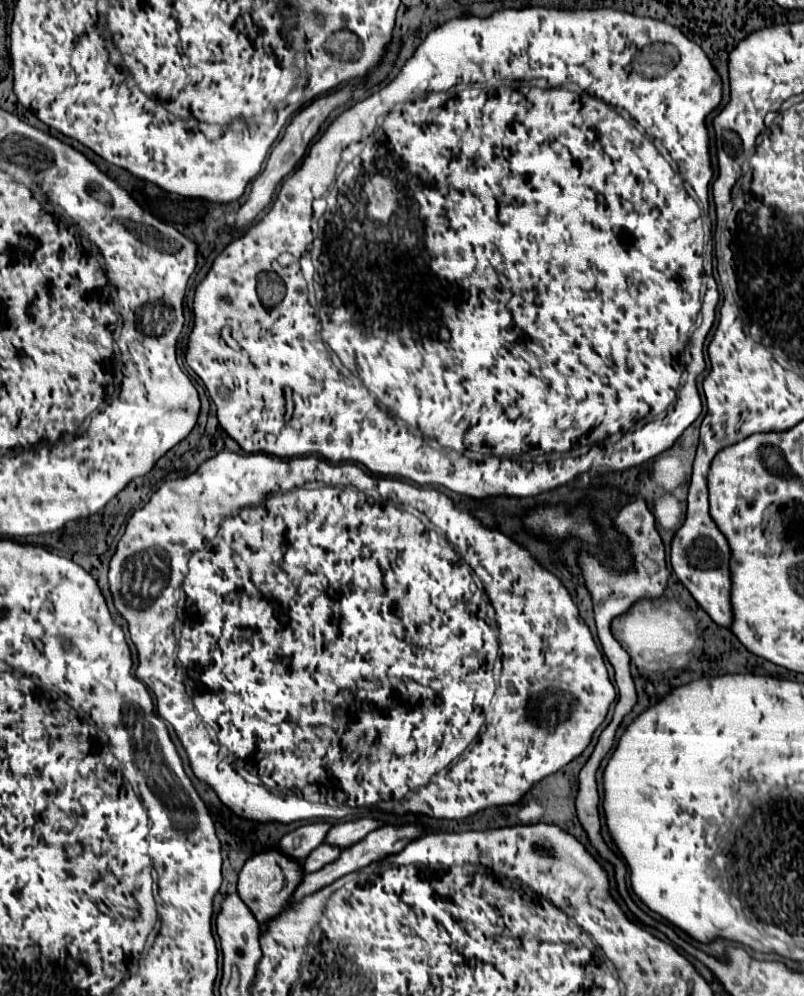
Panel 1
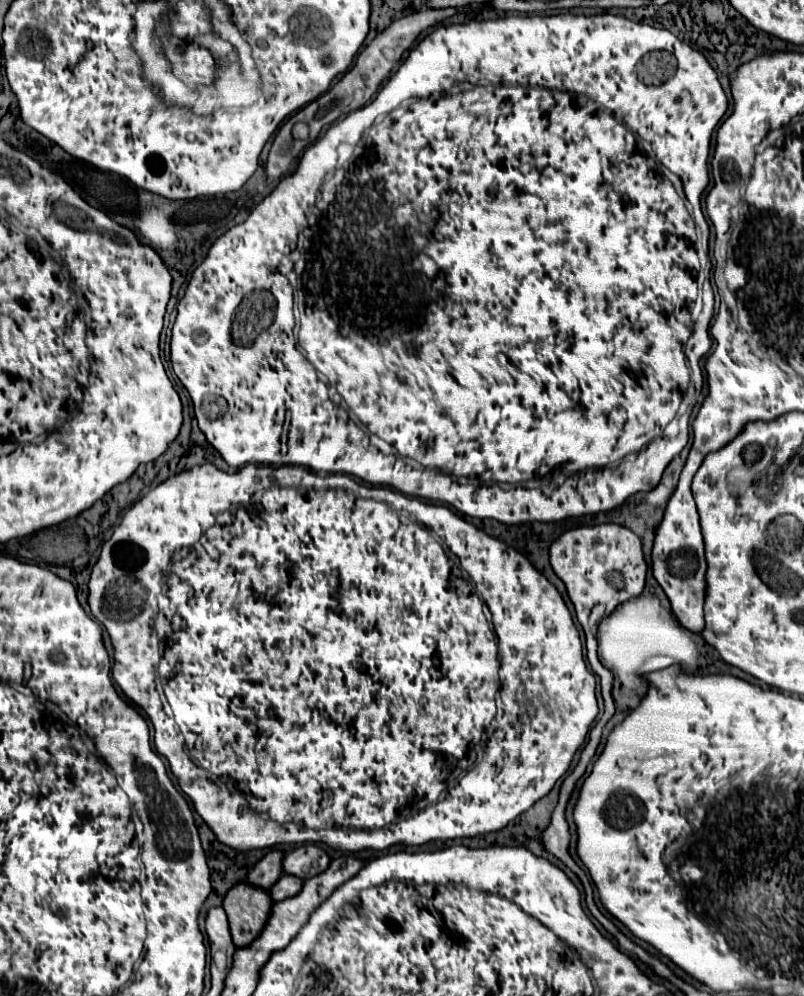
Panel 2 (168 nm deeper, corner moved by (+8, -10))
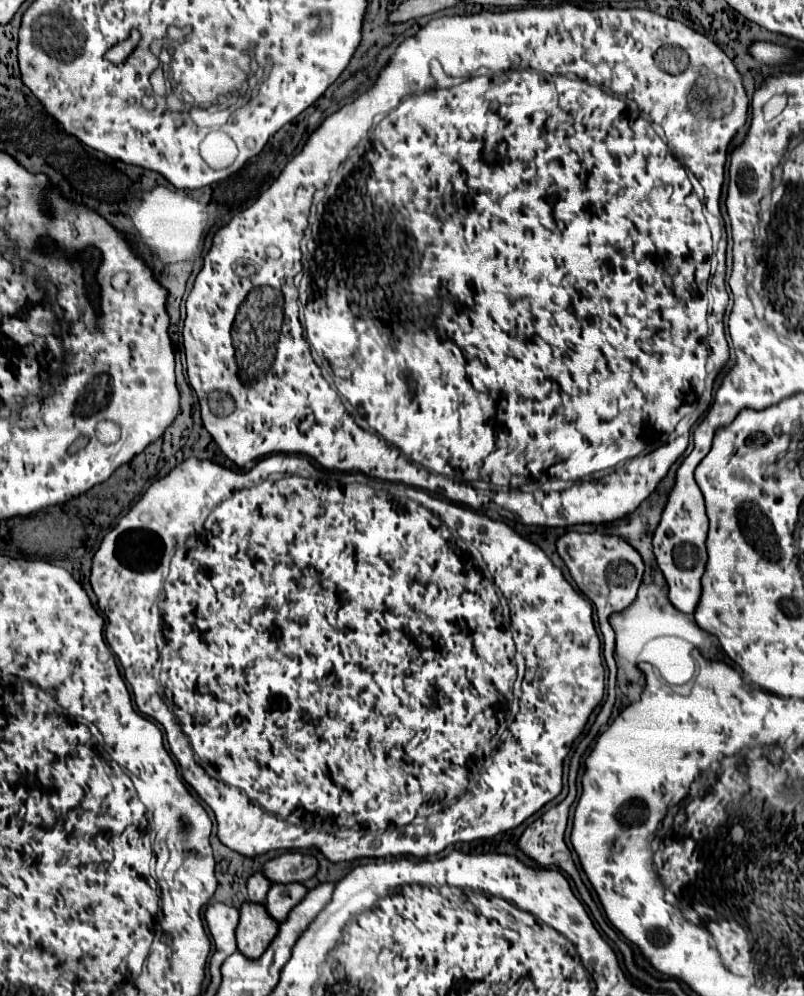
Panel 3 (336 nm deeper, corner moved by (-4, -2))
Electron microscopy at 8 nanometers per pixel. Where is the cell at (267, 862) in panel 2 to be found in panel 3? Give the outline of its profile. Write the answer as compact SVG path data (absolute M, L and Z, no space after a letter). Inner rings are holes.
M255 873L249 881L247 881L247 899L251 903L263 903L265 897L267 897L267 889L271 887L271 883L261 877L259 873Z

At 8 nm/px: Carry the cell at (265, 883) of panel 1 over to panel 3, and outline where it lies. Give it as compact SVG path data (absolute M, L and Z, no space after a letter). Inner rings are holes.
M249 901L243 903L241 919L237 925L237 949L247 959L259 959L275 939L277 931L277 921L267 915L263 905L253 905Z

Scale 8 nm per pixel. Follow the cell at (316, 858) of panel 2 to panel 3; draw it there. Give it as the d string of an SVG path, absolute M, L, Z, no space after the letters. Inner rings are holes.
M283 853L271 861L267 861L261 873L271 883L305 883L317 871L317 859L313 855L303 853Z

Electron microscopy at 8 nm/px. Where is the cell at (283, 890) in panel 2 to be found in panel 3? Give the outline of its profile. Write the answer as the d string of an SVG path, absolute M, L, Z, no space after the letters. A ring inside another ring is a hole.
M287 883L287 885L273 885L267 893L265 909L269 917L273 917L277 923L283 923L291 909L307 895L307 889L301 883Z

